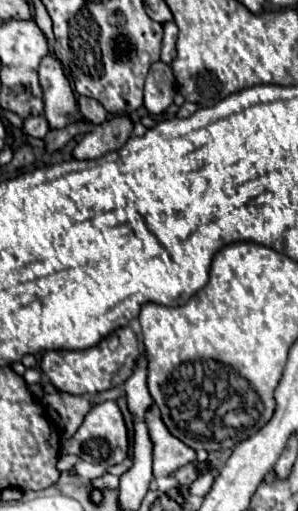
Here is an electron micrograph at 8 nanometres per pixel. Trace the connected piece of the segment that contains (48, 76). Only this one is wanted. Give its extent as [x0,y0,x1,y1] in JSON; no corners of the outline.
[38,56,82,128]

